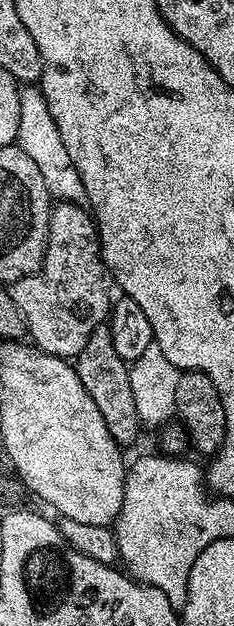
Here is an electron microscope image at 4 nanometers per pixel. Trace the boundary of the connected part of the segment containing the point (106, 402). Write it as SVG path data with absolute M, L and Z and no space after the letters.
M109 327L97 328L88 338L84 350L73 361L80 382L84 382L84 390L92 394L92 402L96 402L100 414L104 418L104 426L108 426L108 434L119 446L134 444L138 440L138 431L143 431L143 425L137 416L136 403L132 398L132 387L129 382L130 369L127 361L116 354L116 346L112 346L112 334Z

